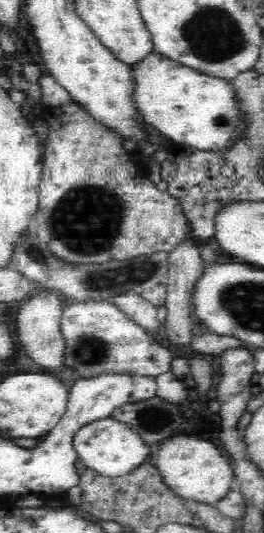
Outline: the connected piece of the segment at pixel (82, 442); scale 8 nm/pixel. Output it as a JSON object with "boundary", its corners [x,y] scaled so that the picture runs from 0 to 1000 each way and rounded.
{"boundary":[[[420,784],[367,786],[299,803],[277,820],[273,839],[333,880],[398,897],[436,897],[492,887],[549,867],[549,857],[568,846],[519,812]]]}

